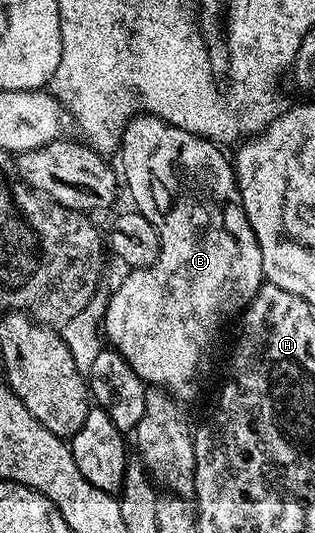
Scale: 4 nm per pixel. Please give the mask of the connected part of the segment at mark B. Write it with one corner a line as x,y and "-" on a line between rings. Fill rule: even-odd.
137,115
136,118
130,120
124,127
124,136
120,139
118,148
123,182
124,179
128,182
128,191
132,194
133,201
136,202
133,203
135,210
139,211
142,217
146,217
146,221
150,221
150,225
156,227
156,232
160,238
160,252
152,266
129,270
128,276
117,285
116,292
107,296
108,308
104,311
102,331
107,342
108,339
112,342
109,344
131,365
134,373
138,373
138,377
143,379
145,384
162,387
165,391
169,391
175,399
181,401
195,397
196,390
200,387
200,374
212,363
212,346
215,345
216,338
219,337
220,330
223,329
228,315
234,314
235,311
236,314
243,312
244,308
252,302
252,298
256,296
256,291
261,283
265,282
264,270
262,269
262,249
254,237
254,229
250,225
248,215
240,200
240,190
236,184
233,164
230,162
229,156
227,159
220,151
223,150
211,139
206,139
204,136
194,133
186,133
186,129
178,129
153,115

